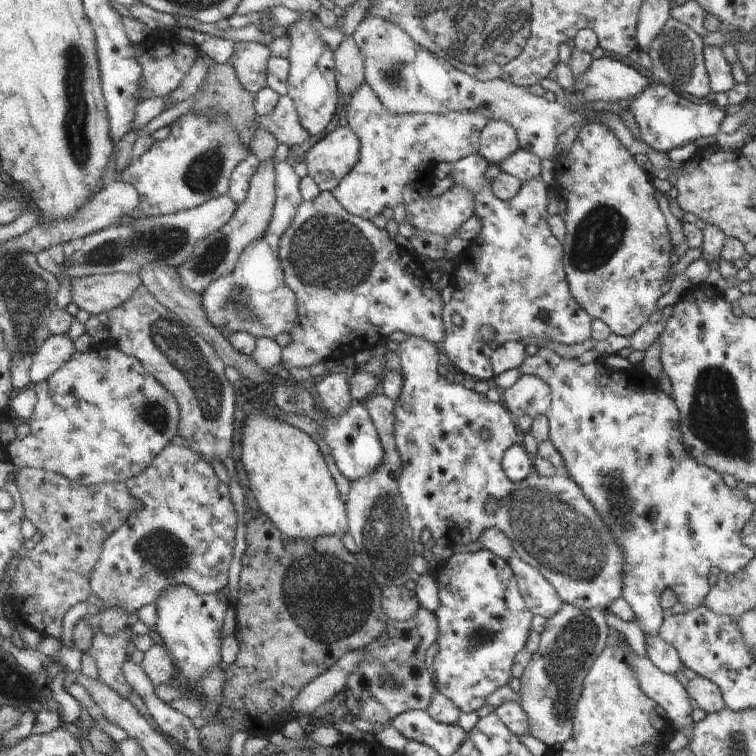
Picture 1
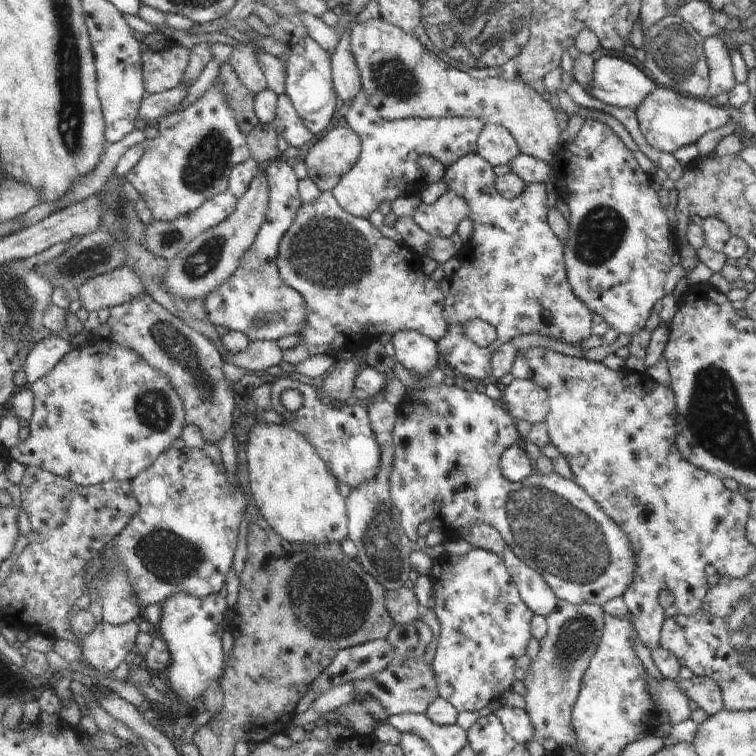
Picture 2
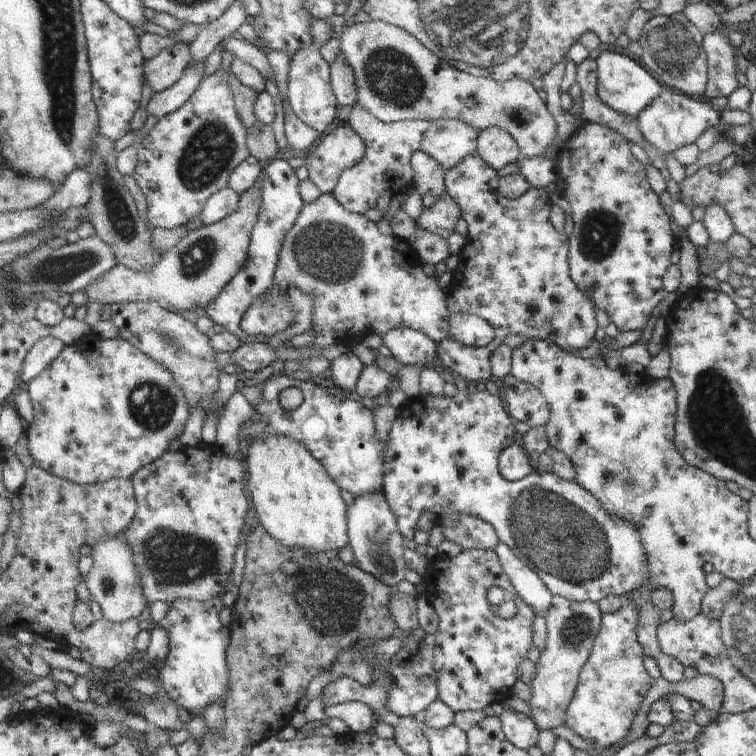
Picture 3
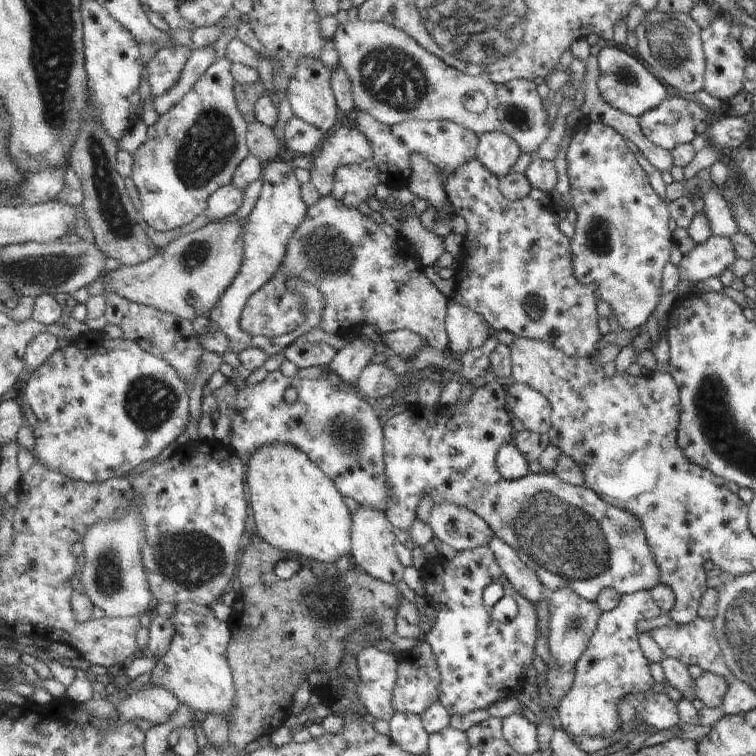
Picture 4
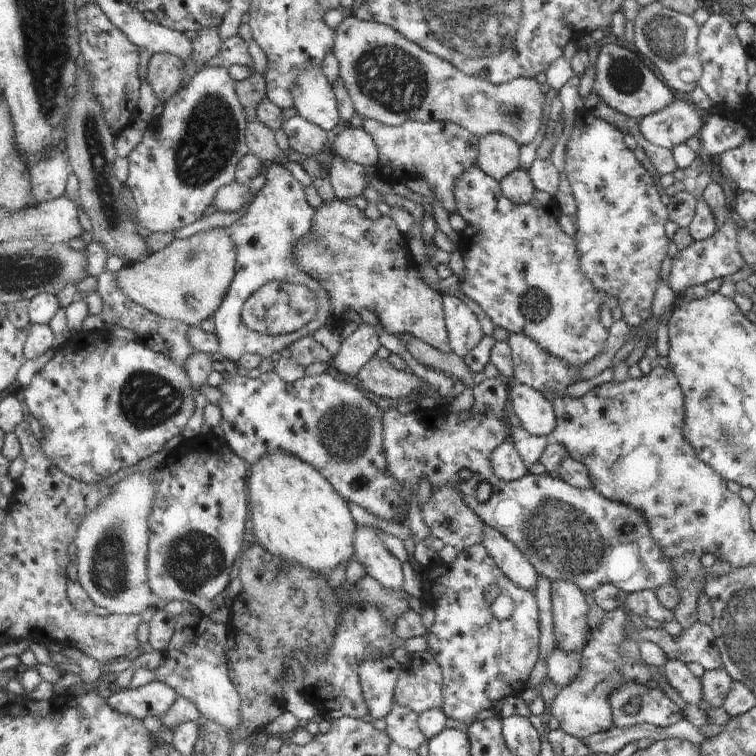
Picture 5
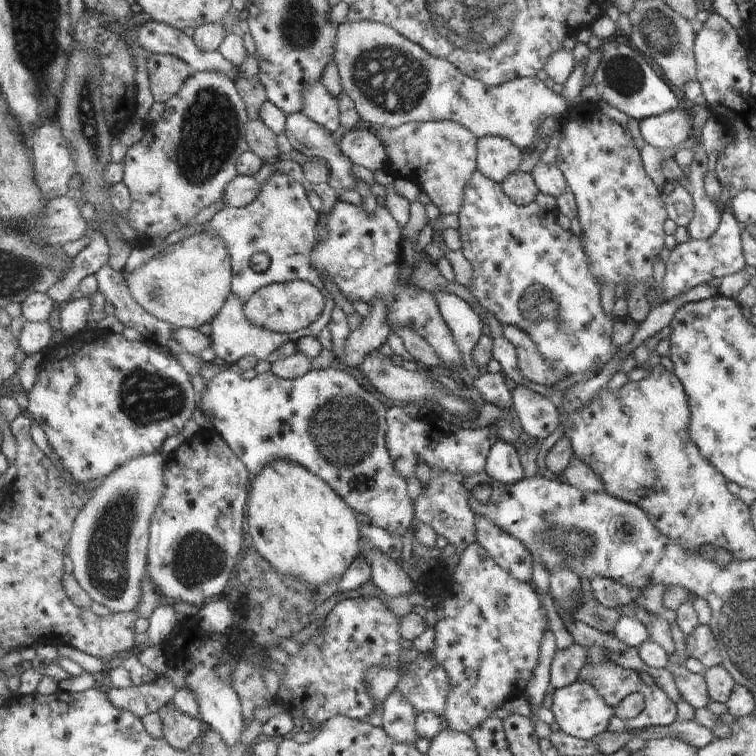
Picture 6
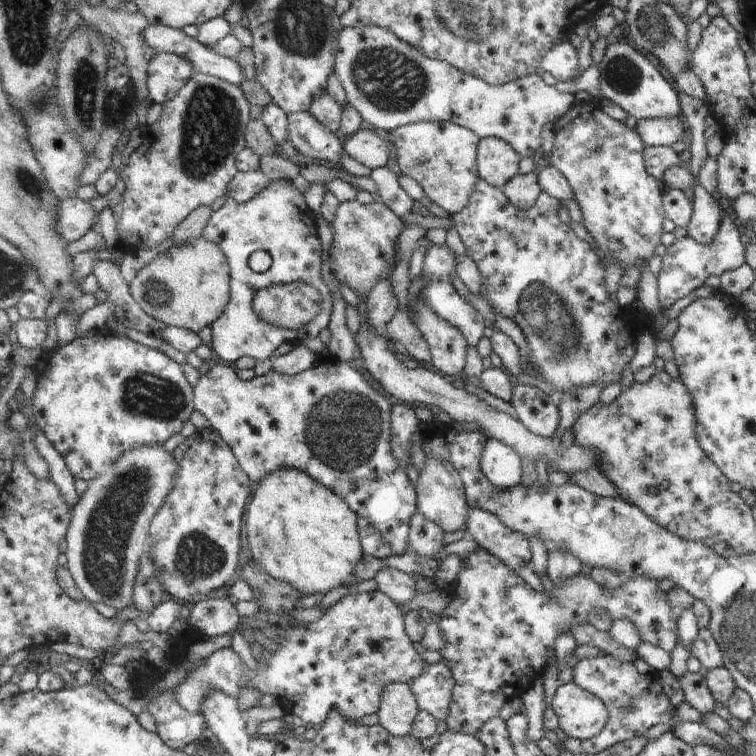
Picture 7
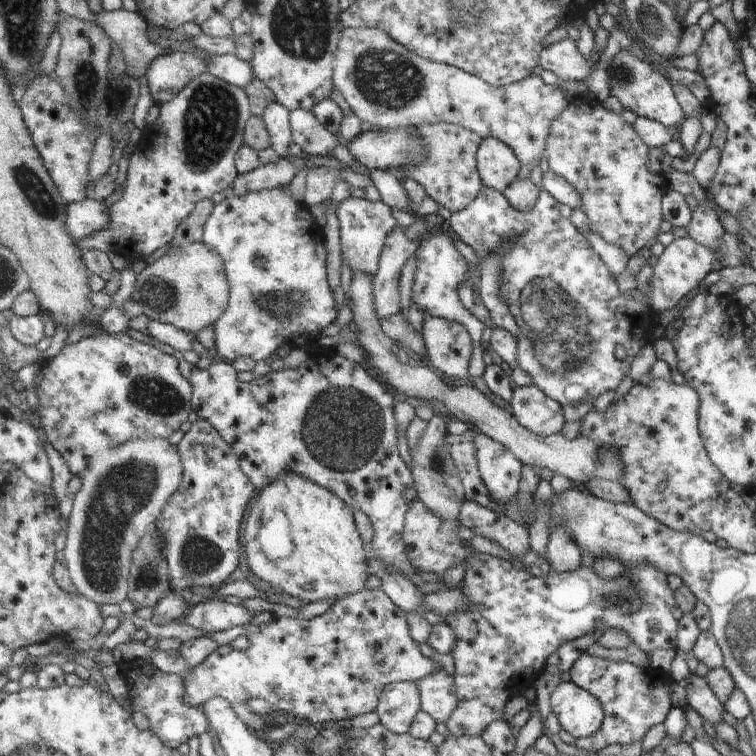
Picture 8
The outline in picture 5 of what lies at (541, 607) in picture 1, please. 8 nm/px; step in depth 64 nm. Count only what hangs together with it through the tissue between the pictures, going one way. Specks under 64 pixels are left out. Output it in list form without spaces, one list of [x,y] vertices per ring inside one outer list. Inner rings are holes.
[[[485,525],[485,540],[482,544],[488,547],[489,554],[496,560],[497,566],[500,566],[513,582],[535,594],[537,571],[529,559],[525,558],[525,554],[517,548],[517,544],[513,544],[499,530],[489,525]]]

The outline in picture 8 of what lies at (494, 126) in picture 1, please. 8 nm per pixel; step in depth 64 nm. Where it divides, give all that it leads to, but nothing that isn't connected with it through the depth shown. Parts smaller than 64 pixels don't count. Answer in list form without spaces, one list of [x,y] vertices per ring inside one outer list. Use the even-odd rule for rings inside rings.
[[[482,139],[477,153],[478,170],[484,186],[503,192],[517,180],[521,170],[516,151],[501,139]]]

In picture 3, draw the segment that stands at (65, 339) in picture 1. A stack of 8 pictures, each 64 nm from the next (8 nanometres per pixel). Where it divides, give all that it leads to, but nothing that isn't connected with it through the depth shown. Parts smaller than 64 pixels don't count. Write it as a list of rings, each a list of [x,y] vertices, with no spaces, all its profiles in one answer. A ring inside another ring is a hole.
[[[45,337],[37,342],[25,359],[24,372],[21,373],[20,382],[26,385],[45,372],[51,366],[51,362],[55,362],[61,356],[65,345],[65,342],[57,337]]]

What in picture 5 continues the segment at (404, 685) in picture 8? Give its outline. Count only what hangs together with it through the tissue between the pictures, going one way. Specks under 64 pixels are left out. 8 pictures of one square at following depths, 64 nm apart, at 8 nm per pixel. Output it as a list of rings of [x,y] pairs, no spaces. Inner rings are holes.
[[[393,698],[390,700],[393,703],[393,710],[387,716],[387,734],[401,747],[407,750],[419,750],[419,746],[429,740],[421,728],[419,728],[419,716],[413,710],[399,706],[394,702]]]

